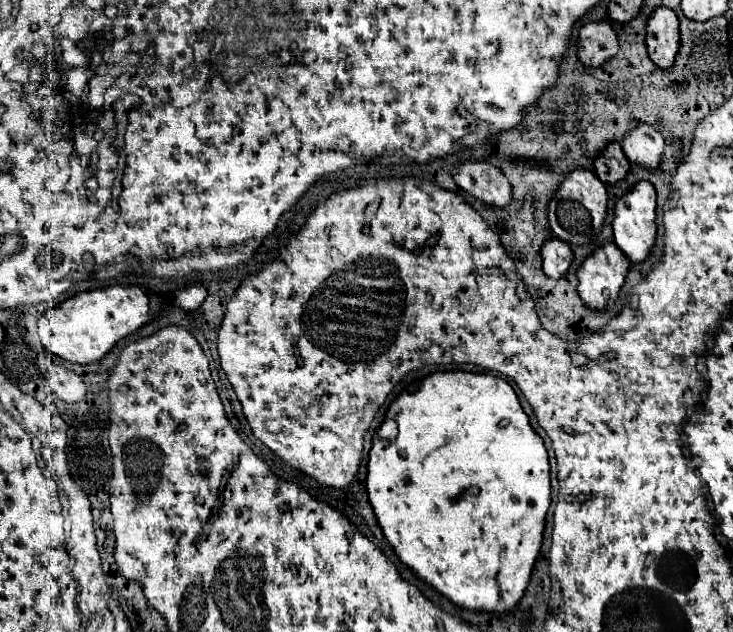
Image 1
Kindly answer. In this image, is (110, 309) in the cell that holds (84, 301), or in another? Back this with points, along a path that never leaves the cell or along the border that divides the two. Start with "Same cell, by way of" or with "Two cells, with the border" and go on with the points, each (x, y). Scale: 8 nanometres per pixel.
Same cell, by way of (96, 309)

